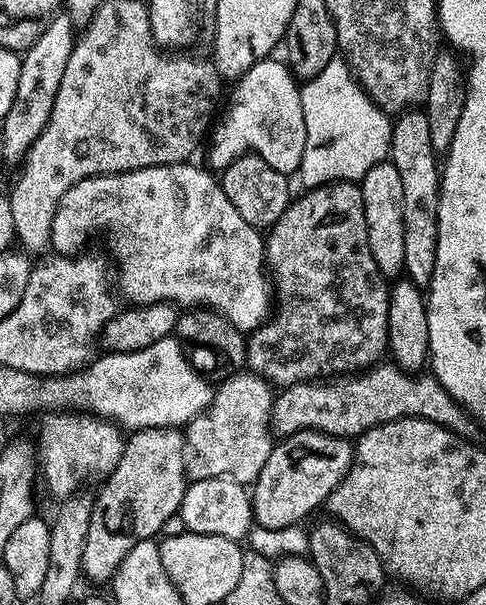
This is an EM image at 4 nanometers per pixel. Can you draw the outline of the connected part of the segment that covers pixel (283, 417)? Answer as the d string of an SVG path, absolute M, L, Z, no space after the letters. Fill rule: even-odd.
M375 365L367 373L338 381L335 387L328 386L322 381L311 381L281 388L270 404L268 423L273 434L285 437L297 431L323 431L339 437L357 437L377 423L401 417L430 419L451 429L468 419L467 412L430 373L413 377L393 365Z

